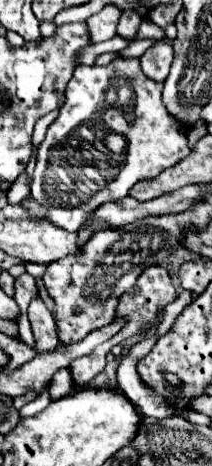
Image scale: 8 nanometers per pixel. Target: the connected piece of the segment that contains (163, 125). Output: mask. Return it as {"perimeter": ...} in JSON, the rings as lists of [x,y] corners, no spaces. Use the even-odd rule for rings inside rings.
{"perimeter":[[[117,57],[106,66],[78,65],[66,85],[66,101],[38,147],[32,199],[48,211],[50,223],[66,231],[76,231],[102,201],[126,197],[134,183],[156,177],[162,169],[176,165],[186,155],[186,125],[166,113],[162,105],[162,83],[150,81],[150,77],[142,73],[140,59]],[[92,107],[104,107],[102,121],[108,129],[120,135],[128,133],[130,151],[126,153],[122,173],[114,167],[116,153],[112,153],[104,141],[94,139],[88,143],[80,135],[82,123],[94,117],[96,109]]]}

